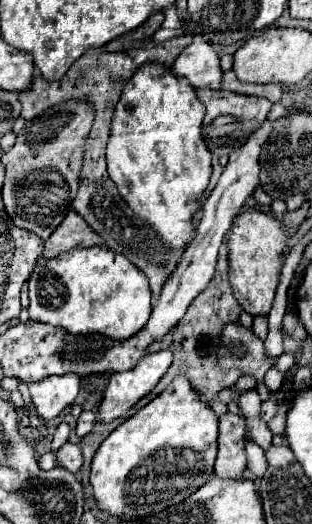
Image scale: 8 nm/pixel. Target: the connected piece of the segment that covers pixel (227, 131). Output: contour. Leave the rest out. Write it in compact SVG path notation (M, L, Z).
M205 90L205 94L207 96L203 98L203 102L207 106L207 116L203 120L203 140L209 152L217 156L231 154L241 144L245 144L249 134L255 132L263 124L263 120L267 118L273 106L273 102L269 102L267 98L251 98L251 96L243 96L243 94L235 94L227 90L225 90L225 96L211 90Z

